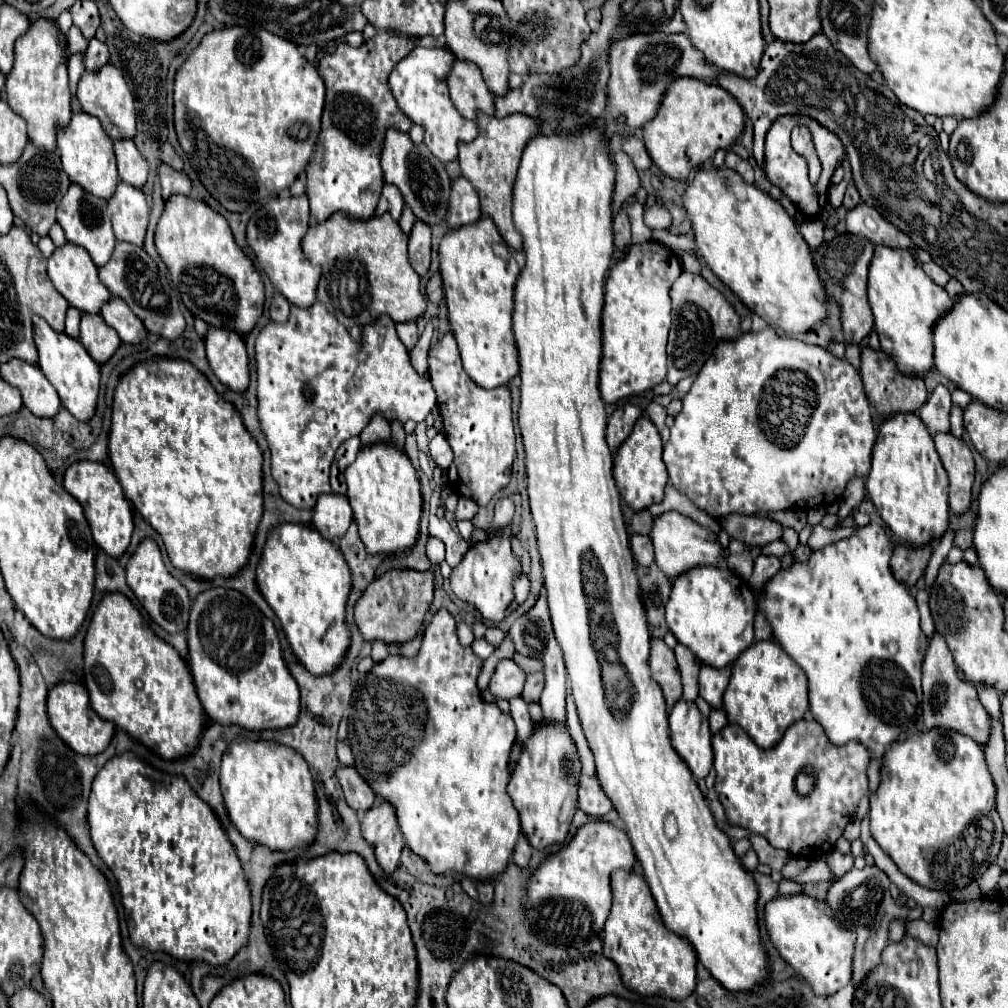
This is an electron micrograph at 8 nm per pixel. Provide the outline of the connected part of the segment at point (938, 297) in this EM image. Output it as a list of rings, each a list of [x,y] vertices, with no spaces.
[[[877,245],[869,267],[869,305],[875,315],[875,331],[883,353],[897,363],[899,373],[925,377],[935,367],[931,329],[935,327],[935,321],[953,307],[953,299],[947,291],[931,281],[907,249]]]

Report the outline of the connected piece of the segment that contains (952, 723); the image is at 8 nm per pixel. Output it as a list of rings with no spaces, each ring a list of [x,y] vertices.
[[[939,633],[929,641],[923,661],[923,717],[927,729],[933,727],[953,729],[957,733],[973,737],[981,747],[987,745],[987,737],[991,735],[989,715],[979,701],[975,685],[957,677],[957,667],[953,663],[953,657]]]

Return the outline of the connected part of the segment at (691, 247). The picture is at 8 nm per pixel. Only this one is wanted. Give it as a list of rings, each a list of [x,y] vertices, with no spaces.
[[[653,231],[653,239],[659,241],[661,245],[673,249],[673,251],[687,251],[691,255],[695,255],[699,261],[701,261],[701,255],[697,251],[697,245],[695,245],[695,237],[693,233],[683,233],[683,235],[673,235],[669,231]]]

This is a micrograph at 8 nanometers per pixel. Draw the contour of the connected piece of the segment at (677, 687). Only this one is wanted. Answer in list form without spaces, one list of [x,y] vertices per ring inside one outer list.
[[[653,639],[649,663],[651,663],[651,675],[663,689],[667,707],[671,709],[681,699],[681,677],[677,671],[673,649],[669,649],[663,639]]]

